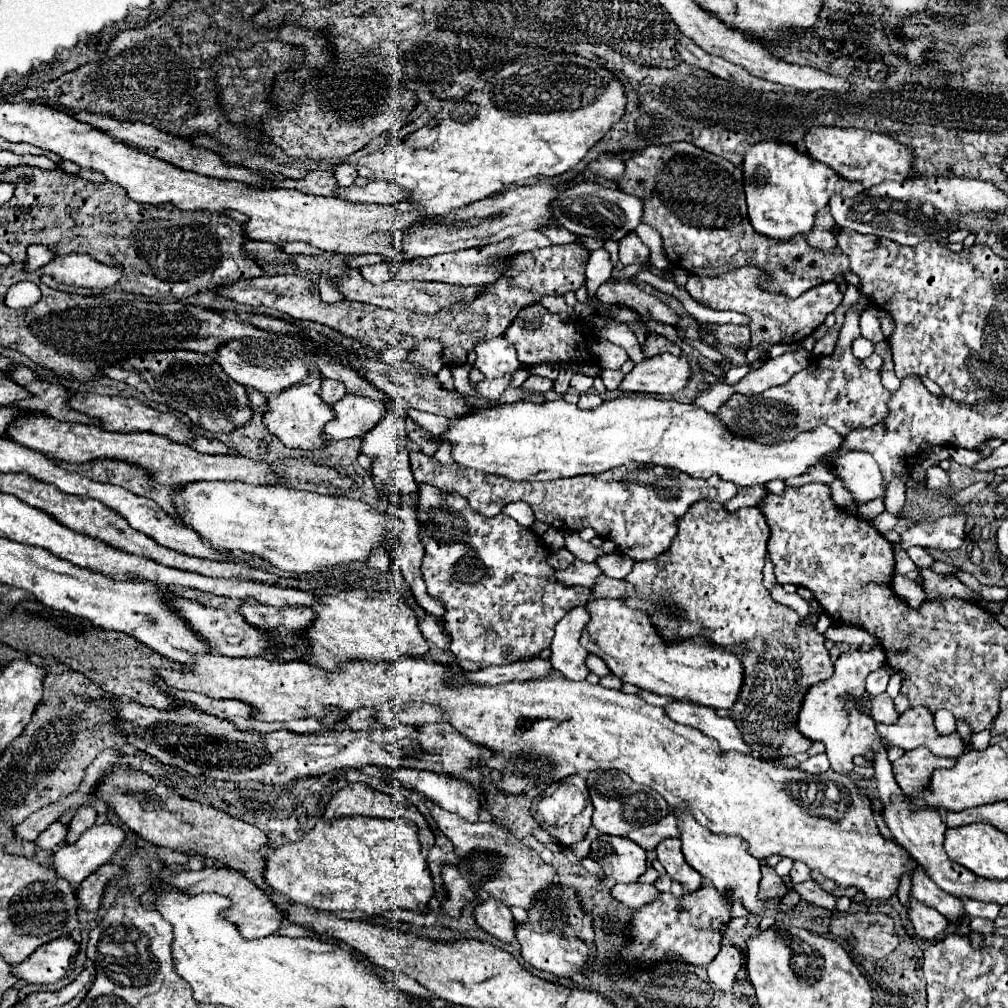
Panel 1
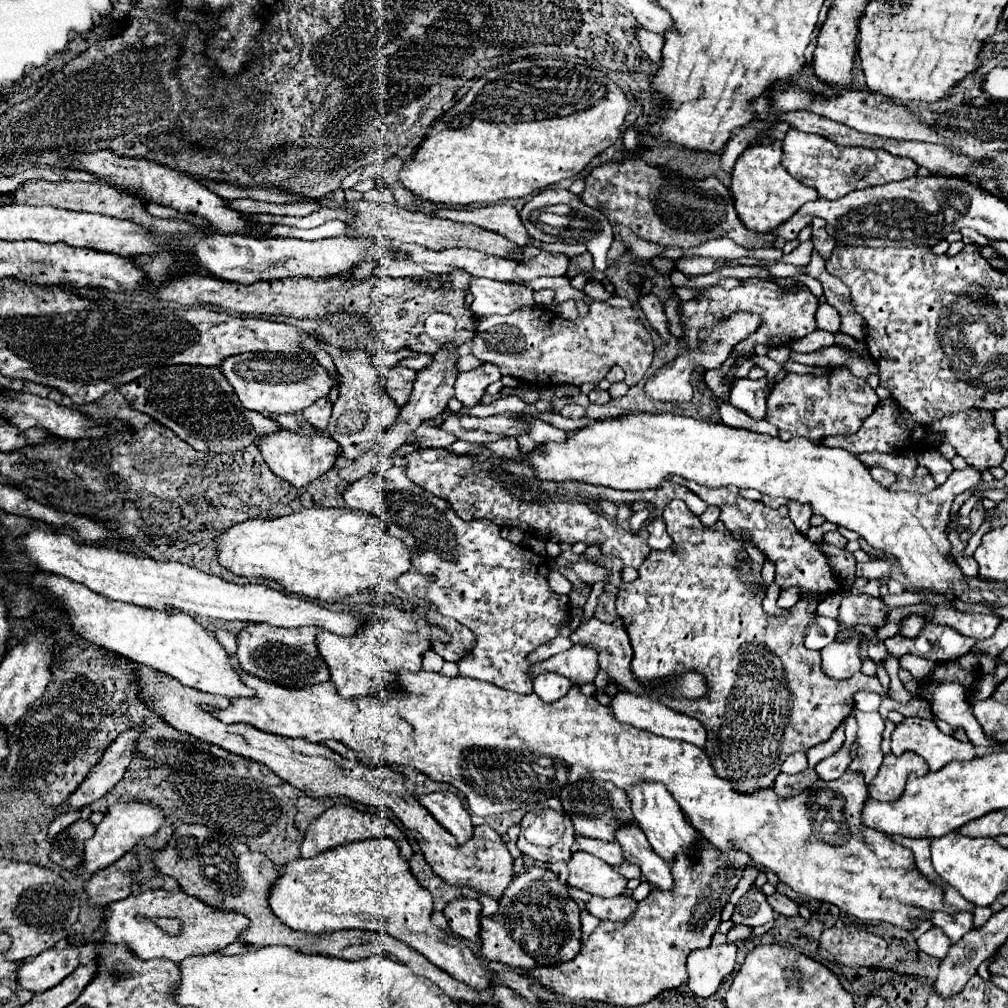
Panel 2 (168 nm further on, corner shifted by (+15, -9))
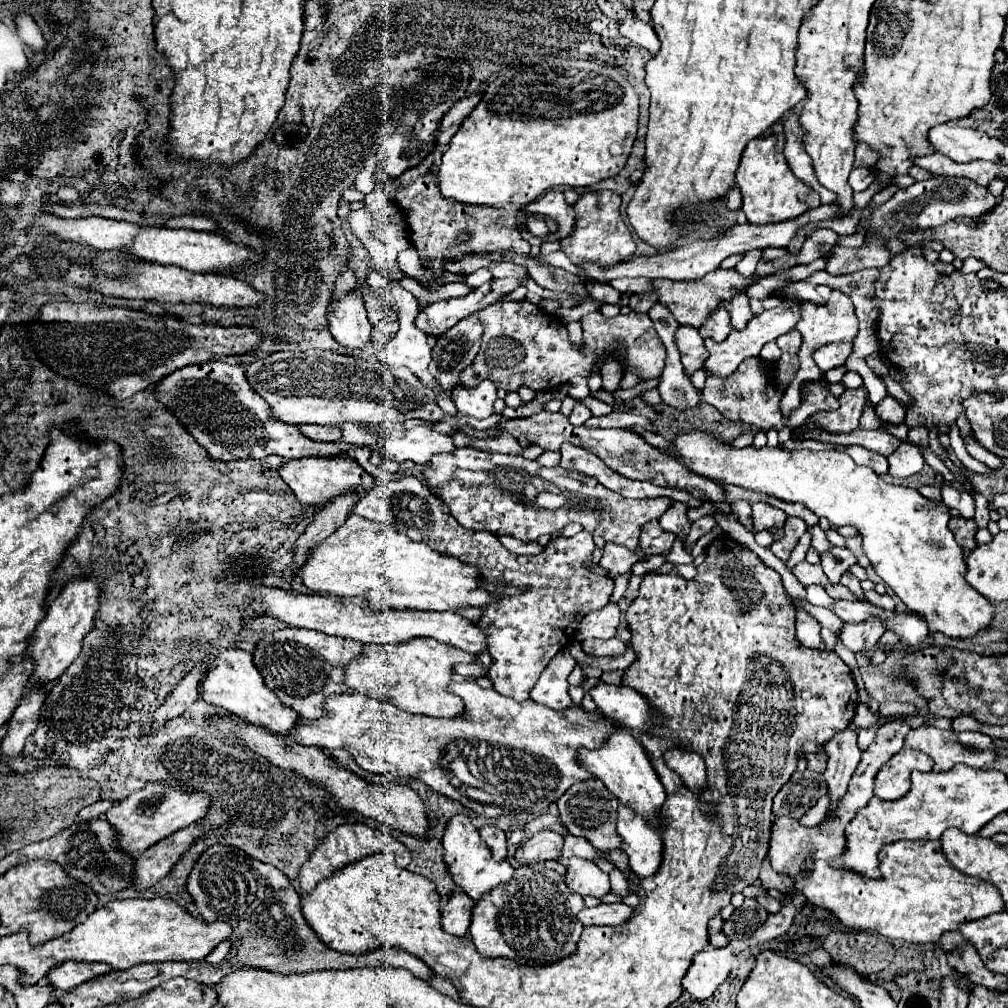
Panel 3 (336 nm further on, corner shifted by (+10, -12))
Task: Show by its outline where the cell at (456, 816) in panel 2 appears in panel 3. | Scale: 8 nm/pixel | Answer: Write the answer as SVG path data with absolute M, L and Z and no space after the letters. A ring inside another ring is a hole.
M455 814L443 834L443 848L445 848L445 864L449 868L449 872L453 874L453 880L457 886L461 886L473 900L481 900L483 894L491 892L493 888L497 888L503 882L509 882L513 878L515 868L503 860L503 862L495 862L489 848L485 846L485 842L479 836L479 830L471 824L469 816L465 814Z

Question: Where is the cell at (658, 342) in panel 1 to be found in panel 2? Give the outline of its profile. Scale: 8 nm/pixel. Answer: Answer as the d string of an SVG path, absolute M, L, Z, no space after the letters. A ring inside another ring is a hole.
M594 301L588 309L588 315L586 317L578 317L576 321L566 321L562 317L558 317L554 311L550 309L542 309L542 307L520 307L518 311L510 313L510 315L476 315L472 313L472 317L476 317L476 335L472 339L472 355L484 363L492 363L500 369L502 375L510 375L510 377L516 377L520 381L526 381L526 383L534 383L538 387L556 387L556 385L582 385L582 383L598 383L606 377L606 373L614 367L614 365L620 365L626 373L626 385L628 387L634 387L642 377L644 373L648 371L650 363L652 363L652 357L654 357L654 345L652 345L652 337L648 333L648 329L640 323L640 317L634 309L614 309L610 307L608 303L602 303L602 301Z

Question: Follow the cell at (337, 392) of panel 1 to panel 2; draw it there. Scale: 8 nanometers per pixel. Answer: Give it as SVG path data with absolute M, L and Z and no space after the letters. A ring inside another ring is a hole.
M322 397L322 401L316 401L312 407L308 407L308 409L302 411L302 417L304 417L310 425L314 425L314 427L318 427L318 429L326 429L326 427L328 427L330 415L332 415L332 403L330 403L330 399L326 399L326 397Z

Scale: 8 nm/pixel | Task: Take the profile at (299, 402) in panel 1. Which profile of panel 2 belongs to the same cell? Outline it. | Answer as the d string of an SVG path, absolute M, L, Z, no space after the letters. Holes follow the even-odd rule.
M280 429L276 435L264 437L264 441L260 441L258 447L260 447L268 467L296 489L300 489L300 487L312 483L314 479L322 477L324 473L328 473L340 455L340 445L334 439L330 439L328 435L300 437L298 433L292 433L288 429Z

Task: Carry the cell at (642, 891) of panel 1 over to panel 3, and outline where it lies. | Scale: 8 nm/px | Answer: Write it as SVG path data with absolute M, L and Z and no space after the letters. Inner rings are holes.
M623 902L621 904L599 904L599 906L585 908L579 912L579 920L583 922L583 926L591 926L591 924L617 926L617 924L625 924L629 916L633 916L633 908Z

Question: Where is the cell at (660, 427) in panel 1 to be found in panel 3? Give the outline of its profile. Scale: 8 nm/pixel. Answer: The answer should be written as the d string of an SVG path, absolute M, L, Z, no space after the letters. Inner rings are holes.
M687 432L677 434L671 440L673 450L661 450L679 464L685 464L691 472L705 476L723 486L739 486L745 490L761 492L785 502L799 502L805 504L813 514L819 518L827 518L833 528L839 526L855 526L863 538L863 552L871 560L875 572L885 580L885 584L907 604L909 610L921 614L929 622L929 632L943 632L949 638L965 638L973 636L981 628L987 628L993 616L991 602L981 596L969 582L965 582L965 556L961 546L957 544L953 532L949 530L949 508L945 502L935 502L921 496L913 488L887 484L881 480L871 468L857 466L853 458L843 450L827 450L827 452L813 452L813 450L783 450L783 448L735 448L733 444L725 444L717 440L715 434L709 432Z

